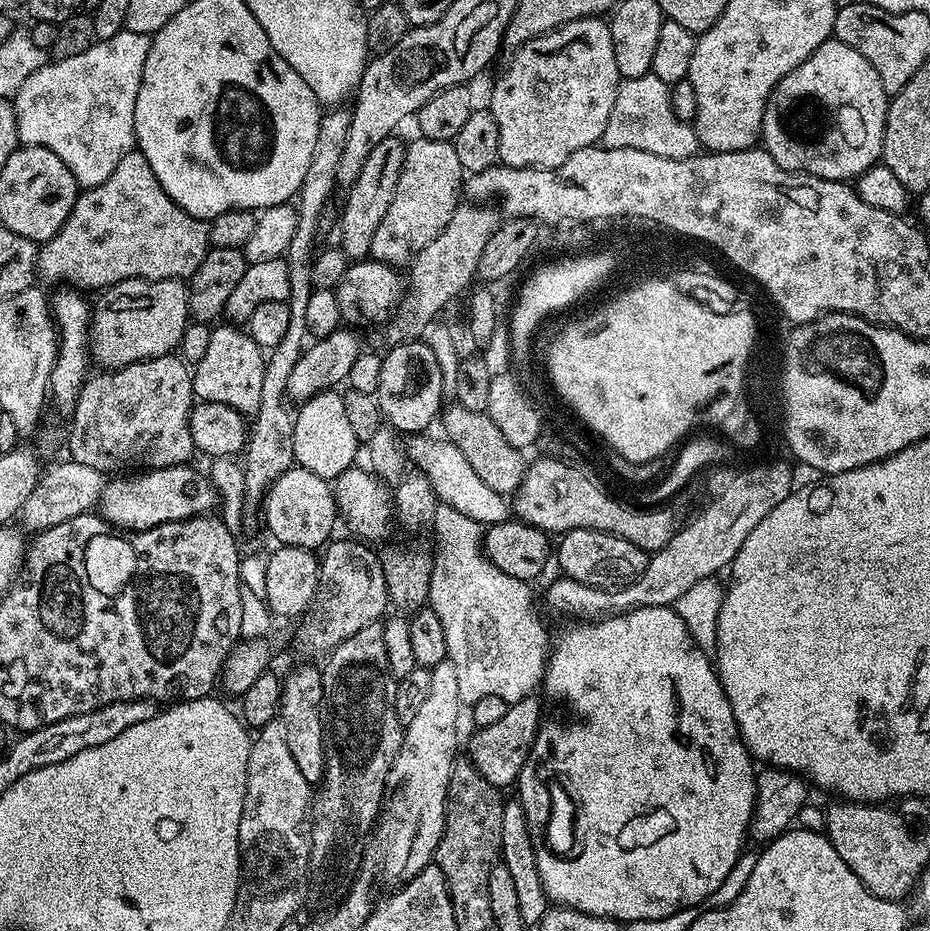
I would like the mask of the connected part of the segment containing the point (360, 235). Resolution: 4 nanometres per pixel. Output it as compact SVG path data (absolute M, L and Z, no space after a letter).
M393 134L382 138L374 150L366 158L358 178L347 189L348 198L344 202L344 209L340 212L340 241L338 247L349 261L365 259L371 253L374 233L386 215L386 209L394 196L398 178L402 174L405 141L399 140L399 135Z

